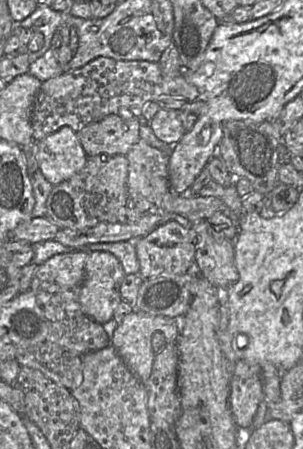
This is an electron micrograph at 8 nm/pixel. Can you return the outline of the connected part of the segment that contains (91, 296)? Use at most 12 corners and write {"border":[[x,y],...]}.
{"border":[[106,251],[87,252],[79,302],[99,324],[113,318],[125,276]]}

